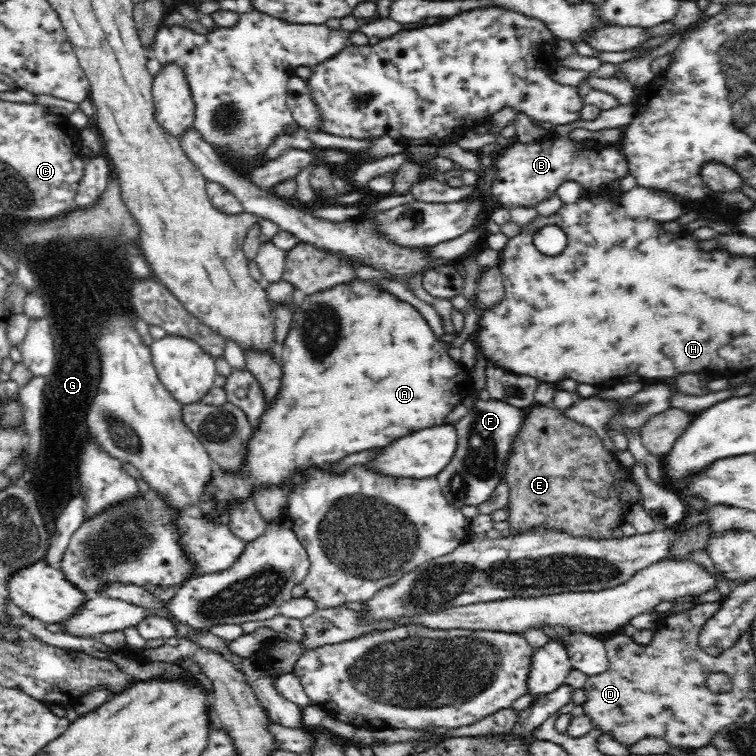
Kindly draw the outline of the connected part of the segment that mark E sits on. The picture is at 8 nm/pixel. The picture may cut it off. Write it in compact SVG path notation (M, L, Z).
M541 405L526 414L503 472L503 482L508 485L507 522L512 535L544 527L578 538L612 539L612 532L626 522L630 508L642 502L641 492L633 481L630 469L619 463L615 450L593 428L566 418L553 406Z

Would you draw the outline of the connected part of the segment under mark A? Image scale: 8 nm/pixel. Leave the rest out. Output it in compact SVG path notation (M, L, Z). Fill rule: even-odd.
M358 277L352 278L350 282L337 284L332 288L326 288L326 290L307 295L302 304L294 307L292 324L290 324L290 330L288 330L288 336L284 338L283 345L279 347L278 360L283 372L282 388L278 392L278 399L274 399L274 404L264 412L257 429L253 432L250 446L248 446L250 450L248 450L247 459L243 466L243 473L240 475L240 473L228 473L224 470L218 470L212 479L213 494L215 494L215 500L219 502L220 508L218 508L218 514L214 514L210 520L226 521L228 518L226 517L227 506L230 504L230 500L249 498L250 494L252 494L252 488L258 488L258 486L260 488L262 486L279 486L286 478L290 478L292 474L302 472L302 470L306 470L310 466L324 466L324 464L337 463L350 454L357 454L364 450L384 449L386 446L406 438L413 432L444 425L446 418L454 412L454 408L474 393L470 374L466 372L466 368L462 368L460 362L454 362L454 359L450 358L448 351L436 339L430 325L428 325L428 322L422 317L418 309L407 301L398 299L395 295L382 290L373 284L372 281Z

